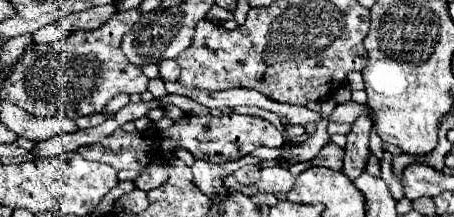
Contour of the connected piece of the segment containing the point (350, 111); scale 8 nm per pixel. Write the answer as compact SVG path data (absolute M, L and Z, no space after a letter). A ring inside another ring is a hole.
M353 100L351 102L345 102L345 104L337 104L337 108L333 110L333 114L327 118L329 122L345 122L345 124L353 124L357 120L359 114L363 112L369 112L369 106L367 104L355 104Z

